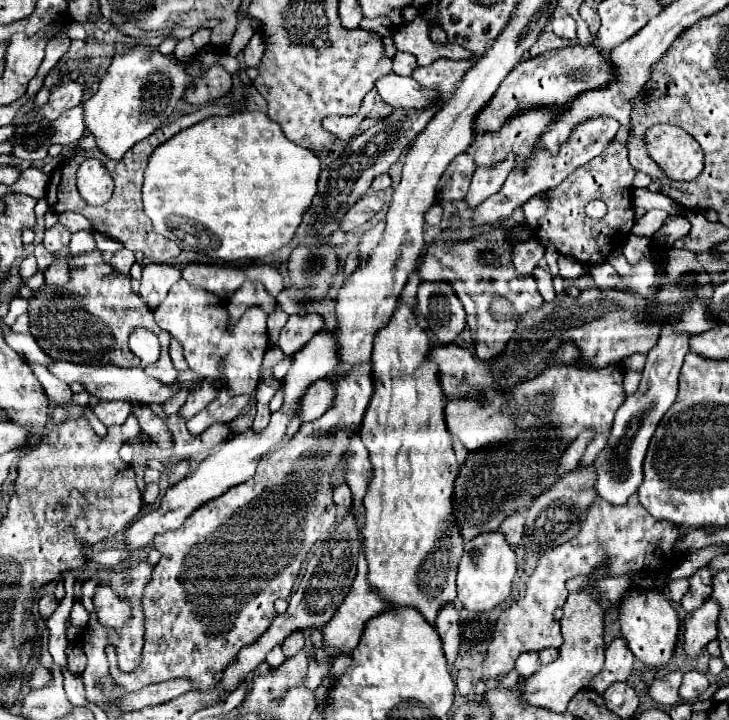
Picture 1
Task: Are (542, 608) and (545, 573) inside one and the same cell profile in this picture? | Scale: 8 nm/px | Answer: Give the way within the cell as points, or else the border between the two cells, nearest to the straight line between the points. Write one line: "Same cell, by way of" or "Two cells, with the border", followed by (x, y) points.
Same cell, by way of (543, 605), (535, 582)

